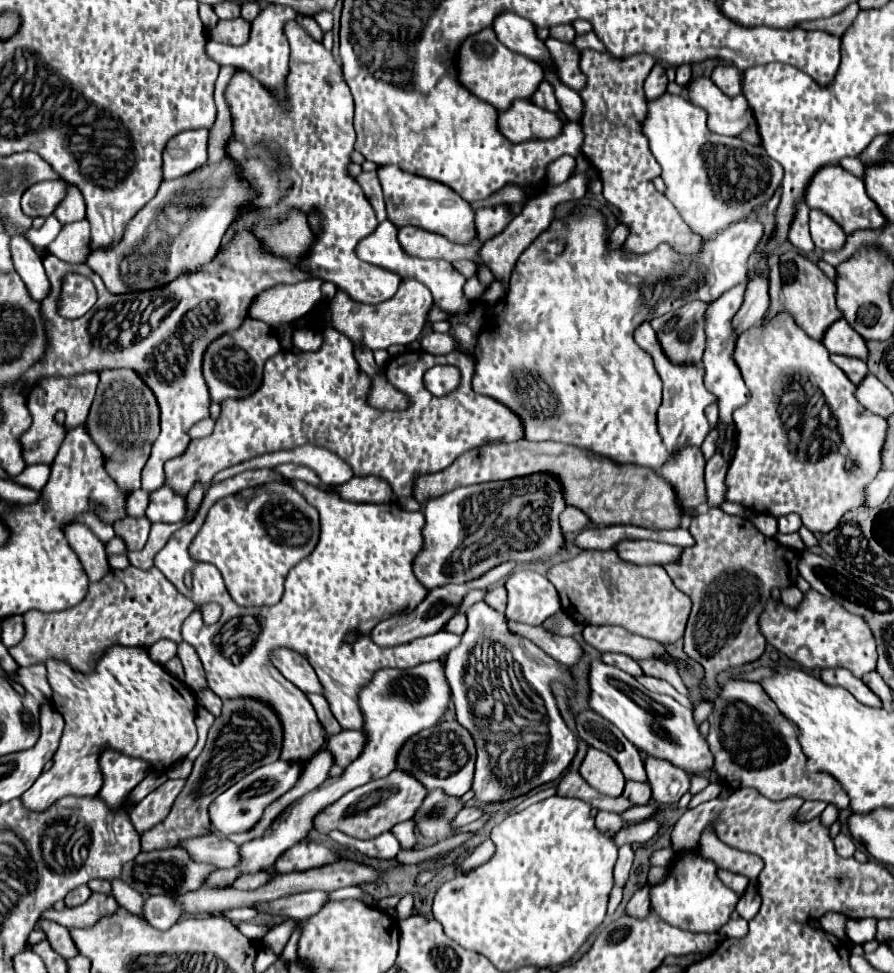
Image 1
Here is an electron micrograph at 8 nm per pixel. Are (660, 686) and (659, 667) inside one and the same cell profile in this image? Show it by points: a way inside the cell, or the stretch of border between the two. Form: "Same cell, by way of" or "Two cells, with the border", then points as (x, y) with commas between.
Two cells, with the border (643, 675), (668, 680), (673, 685), (673, 688), (682, 695), (683, 699)

